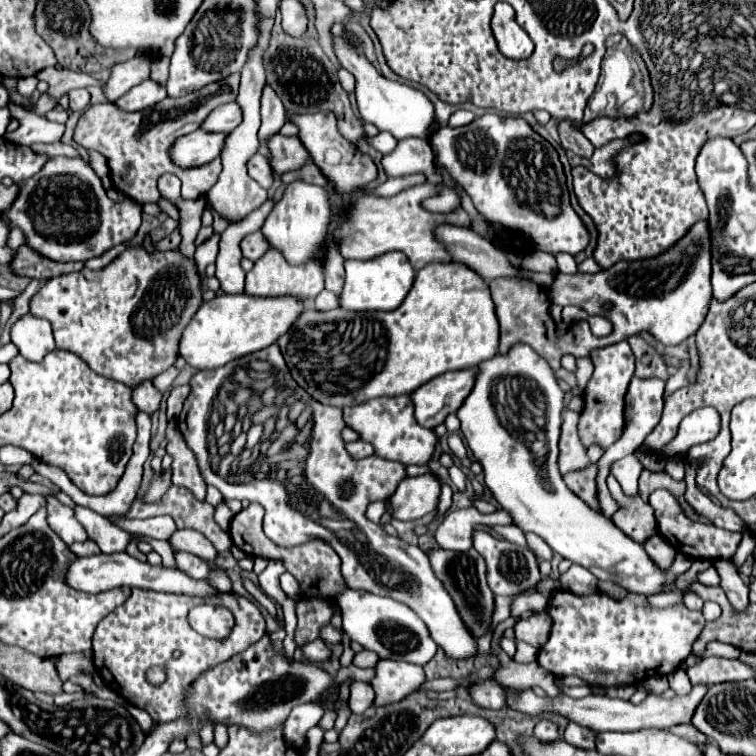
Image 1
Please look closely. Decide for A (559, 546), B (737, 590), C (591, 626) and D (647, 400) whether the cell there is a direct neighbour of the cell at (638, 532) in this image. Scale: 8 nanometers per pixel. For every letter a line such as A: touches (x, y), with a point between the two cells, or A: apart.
A: touches (625, 532)
B: apart
C: apart
D: touches (612, 496)

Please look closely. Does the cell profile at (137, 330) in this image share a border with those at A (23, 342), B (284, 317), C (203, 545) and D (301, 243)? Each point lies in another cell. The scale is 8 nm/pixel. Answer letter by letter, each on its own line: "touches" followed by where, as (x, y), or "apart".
A: touches (49, 323)
B: touches (186, 327)
C: apart
D: apart

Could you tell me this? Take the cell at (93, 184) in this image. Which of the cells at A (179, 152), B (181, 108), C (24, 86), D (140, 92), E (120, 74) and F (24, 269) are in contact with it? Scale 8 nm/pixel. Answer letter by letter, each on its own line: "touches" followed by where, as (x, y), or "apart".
A: apart
B: touches (134, 200)
C: apart
D: apart
E: apart
F: touches (51, 259)

